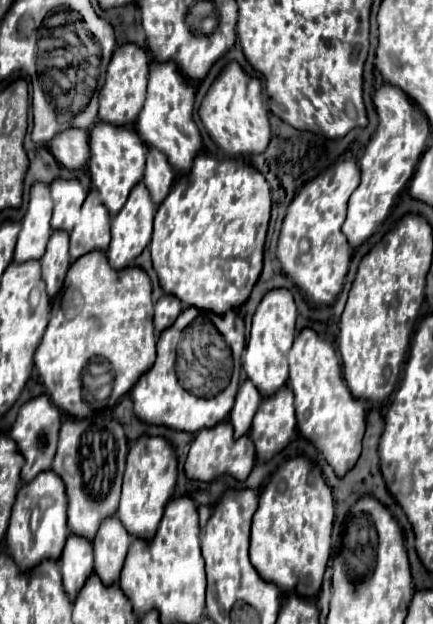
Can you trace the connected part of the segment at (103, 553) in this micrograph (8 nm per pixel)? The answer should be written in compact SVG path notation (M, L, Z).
M108 517L108 521L100 525L100 533L96 533L96 541L92 541L94 571L106 585L112 585L118 581L130 541L132 541L132 535L124 529L118 517Z

